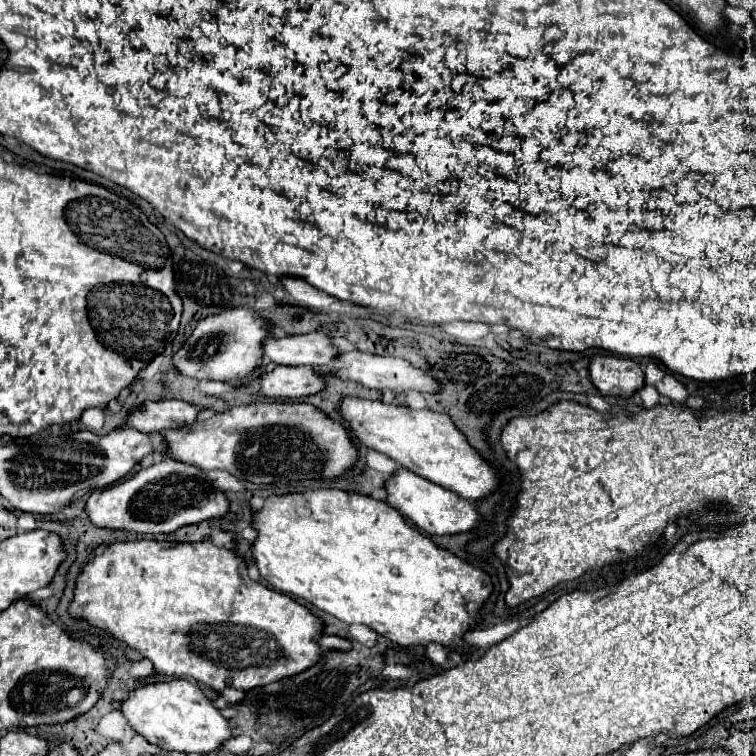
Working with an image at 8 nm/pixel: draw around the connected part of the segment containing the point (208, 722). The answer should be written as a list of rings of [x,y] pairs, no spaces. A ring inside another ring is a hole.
[[[187,680],[139,686],[137,690],[129,692],[129,698],[121,704],[123,716],[137,730],[137,734],[145,736],[151,744],[163,750],[175,750],[185,754],[209,754],[235,736],[233,726],[219,712],[219,708],[203,694],[199,686]]]

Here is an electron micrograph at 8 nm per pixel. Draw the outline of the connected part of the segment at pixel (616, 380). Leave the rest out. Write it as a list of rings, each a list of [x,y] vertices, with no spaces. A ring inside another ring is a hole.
[[[599,354],[591,360],[589,378],[601,396],[631,398],[645,384],[645,374],[635,360]]]

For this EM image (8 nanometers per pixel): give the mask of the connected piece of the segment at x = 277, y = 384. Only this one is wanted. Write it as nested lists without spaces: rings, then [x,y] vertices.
[[[275,366],[271,374],[257,378],[259,394],[265,398],[305,398],[325,388],[321,374],[311,366]]]

